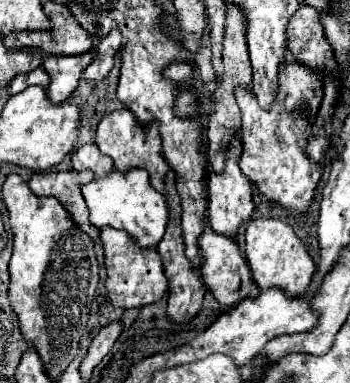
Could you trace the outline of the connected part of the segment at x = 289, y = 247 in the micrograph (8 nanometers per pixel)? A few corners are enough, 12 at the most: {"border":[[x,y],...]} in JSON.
{"border":[[248,222],[244,254],[260,290],[306,294],[316,266],[286,222]]}

